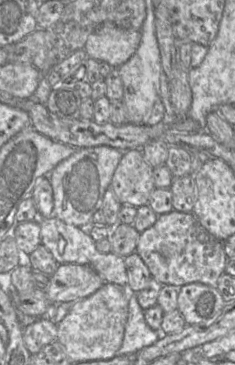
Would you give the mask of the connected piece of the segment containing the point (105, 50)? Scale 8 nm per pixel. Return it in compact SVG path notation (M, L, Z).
M105 22L89 35L83 49L89 57L119 68L136 52L140 41L140 30Z

